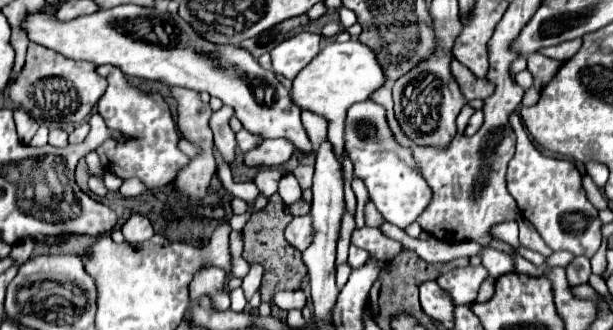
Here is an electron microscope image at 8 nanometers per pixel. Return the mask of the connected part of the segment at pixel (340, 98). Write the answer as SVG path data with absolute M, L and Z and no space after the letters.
M358 39L346 43L334 43L324 47L314 61L298 73L292 83L292 99L298 107L320 113L328 121L328 139L336 153L338 163L344 163L344 117L350 105L366 101L374 91L386 85L386 75L378 63L374 51L368 45L362 45Z

